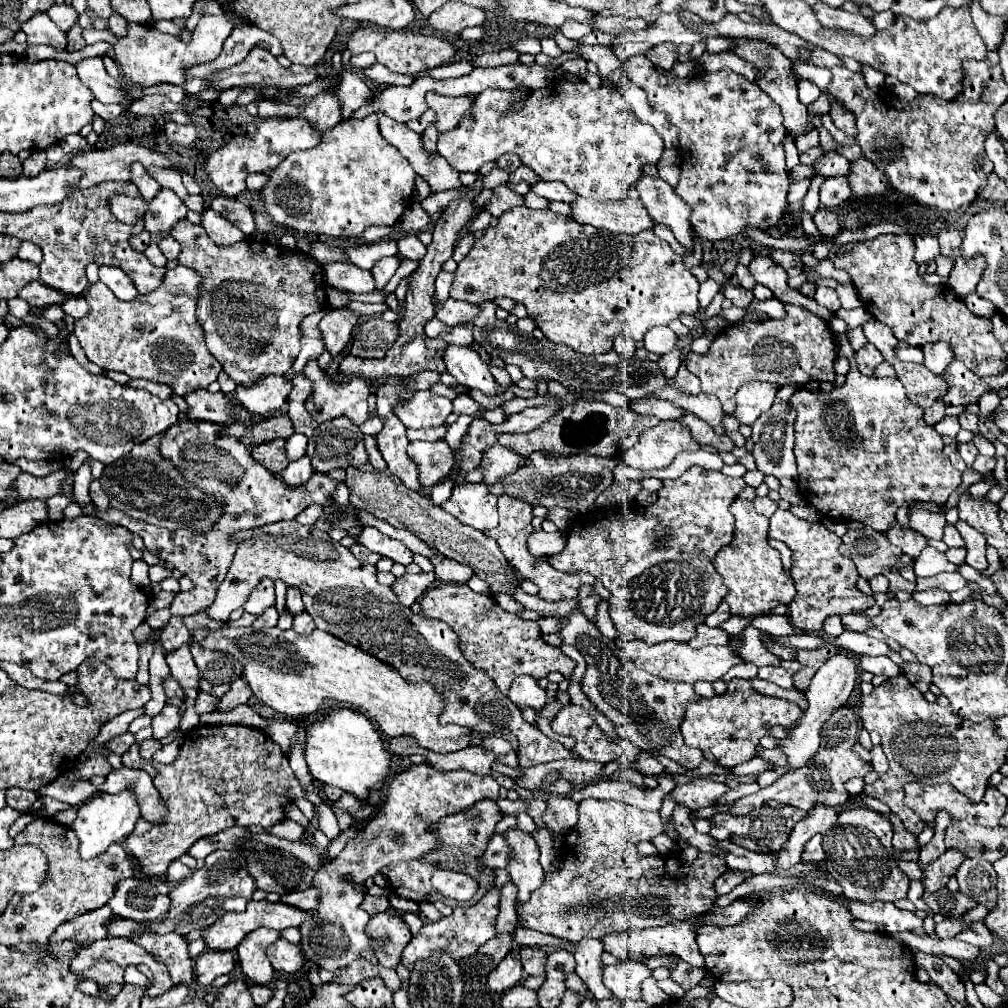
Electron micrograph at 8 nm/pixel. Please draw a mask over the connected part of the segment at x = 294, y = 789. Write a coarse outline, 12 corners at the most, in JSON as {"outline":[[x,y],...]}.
{"outline":[[197,726],[139,820],[147,876],[203,836],[269,828],[303,798],[281,748],[249,726]]}

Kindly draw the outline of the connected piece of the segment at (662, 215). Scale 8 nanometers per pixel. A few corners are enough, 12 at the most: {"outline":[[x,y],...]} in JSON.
{"outline":[[641,174],[637,192],[655,222],[693,248],[689,206],[665,180]]}

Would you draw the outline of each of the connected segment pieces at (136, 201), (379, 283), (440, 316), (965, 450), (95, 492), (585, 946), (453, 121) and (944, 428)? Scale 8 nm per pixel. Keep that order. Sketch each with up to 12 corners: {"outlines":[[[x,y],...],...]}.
{"outlines":[[[113,196],[111,212],[133,224],[147,210],[147,200]],[[395,256],[381,258],[371,268],[375,288],[381,288],[399,268]],[[447,298],[433,306],[437,320],[449,326],[465,324],[479,314],[477,304]],[[957,444],[957,452],[967,466],[979,454],[973,444]],[[97,480],[91,482],[93,504],[99,506],[99,510],[111,508],[109,498],[101,490]],[[599,940],[575,944],[575,972],[597,1000],[613,996],[599,974]],[[427,92],[439,134],[451,132],[473,106],[471,96]],[[945,416],[935,424],[941,436],[955,438],[959,432],[957,416]]]}

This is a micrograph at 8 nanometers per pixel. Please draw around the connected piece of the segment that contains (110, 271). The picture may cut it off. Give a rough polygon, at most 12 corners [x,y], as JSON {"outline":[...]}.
{"outline":[[102,265],[99,280],[119,298],[139,292],[121,268]]}

